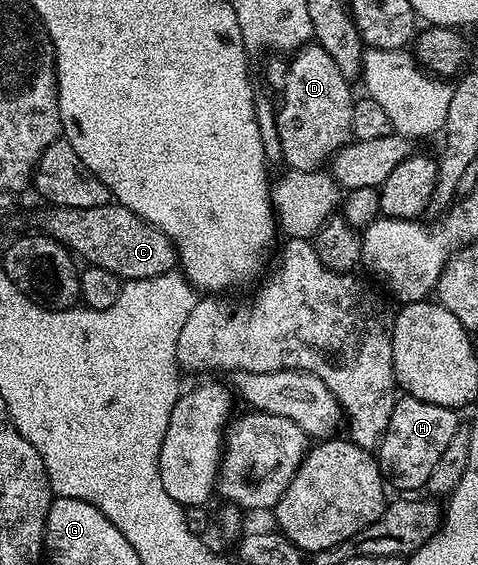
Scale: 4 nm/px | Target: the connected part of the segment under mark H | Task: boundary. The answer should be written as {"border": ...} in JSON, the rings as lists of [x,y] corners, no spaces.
{"border":[[[402,394],[391,409],[391,421],[381,434],[381,441],[375,448],[375,458],[381,464],[382,476],[390,488],[398,487],[401,493],[417,493],[424,488],[442,456],[459,428],[458,412],[451,407],[431,405],[419,401],[413,395]]]}

